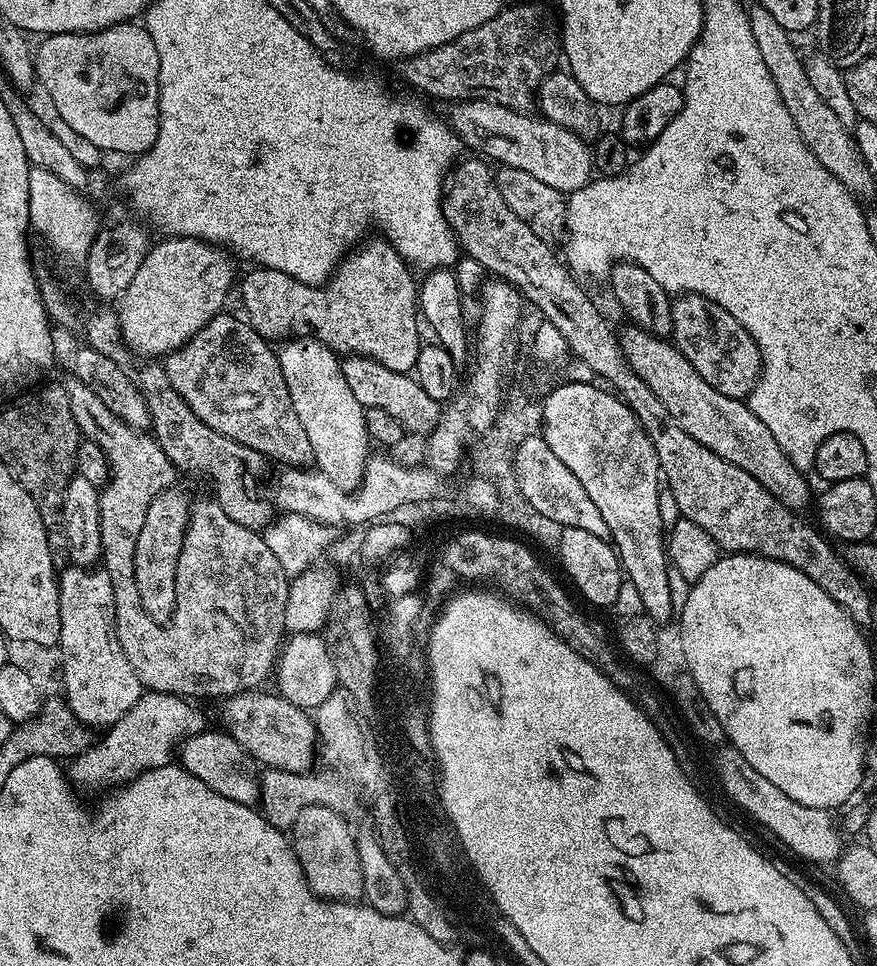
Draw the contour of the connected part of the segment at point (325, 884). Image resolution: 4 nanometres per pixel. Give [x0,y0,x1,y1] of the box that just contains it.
[290,804,363,902]

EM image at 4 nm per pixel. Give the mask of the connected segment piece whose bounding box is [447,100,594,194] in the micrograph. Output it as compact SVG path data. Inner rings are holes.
M457 100L447 119L461 145L500 166L526 170L533 178L554 186L554 190L571 194L586 186L594 176L594 152L586 140L552 120L528 112L516 112L485 100ZM452 119L452 120L451 120ZM588 145L588 148L587 146Z

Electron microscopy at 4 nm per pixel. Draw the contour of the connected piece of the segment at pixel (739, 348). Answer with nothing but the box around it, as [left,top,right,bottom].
[671,292,760,400]

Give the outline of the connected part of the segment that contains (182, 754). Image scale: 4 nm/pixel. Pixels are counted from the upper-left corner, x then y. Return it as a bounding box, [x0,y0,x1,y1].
[178,730,261,805]

